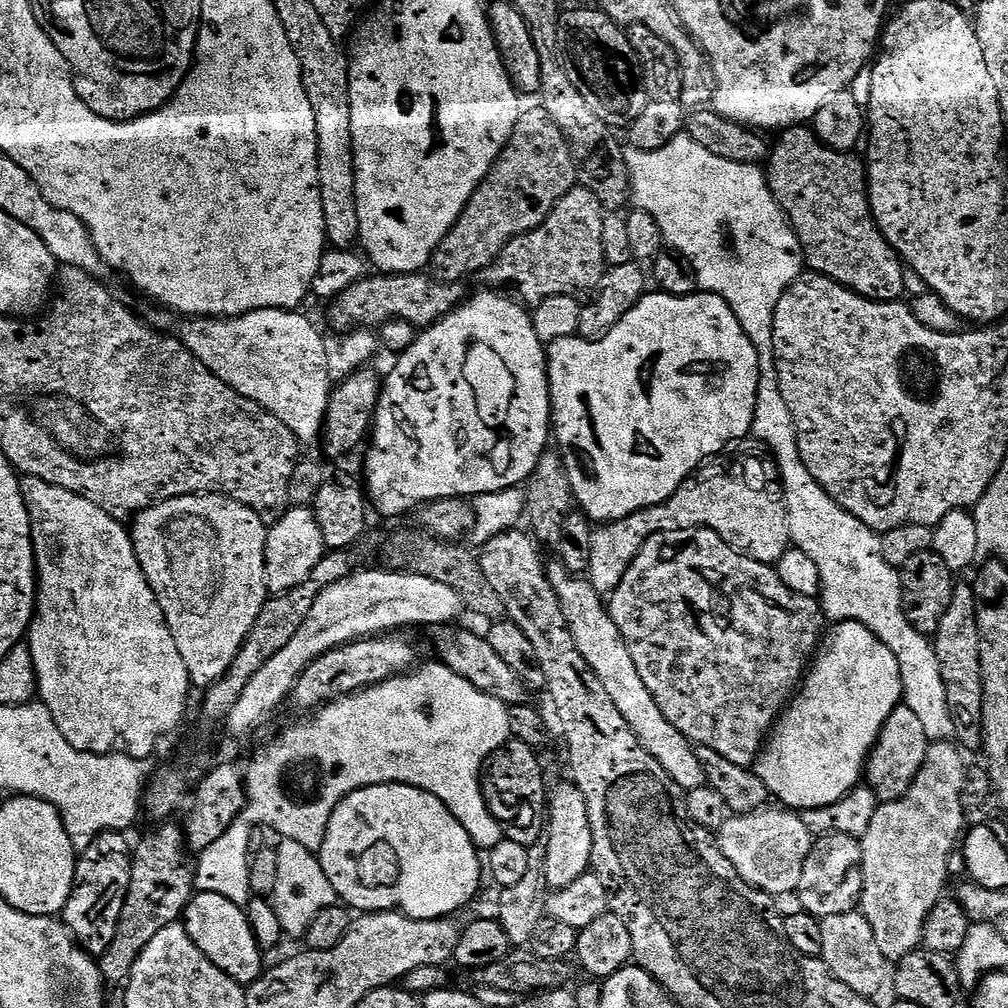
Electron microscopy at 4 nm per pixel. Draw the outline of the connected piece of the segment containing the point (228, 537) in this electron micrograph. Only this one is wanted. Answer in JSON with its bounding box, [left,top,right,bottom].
[130,494,270,689]

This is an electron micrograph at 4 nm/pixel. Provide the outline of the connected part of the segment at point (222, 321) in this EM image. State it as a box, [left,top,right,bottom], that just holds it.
[178,308,334,445]

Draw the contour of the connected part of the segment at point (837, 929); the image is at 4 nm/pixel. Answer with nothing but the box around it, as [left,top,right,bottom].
[820,910,890,998]

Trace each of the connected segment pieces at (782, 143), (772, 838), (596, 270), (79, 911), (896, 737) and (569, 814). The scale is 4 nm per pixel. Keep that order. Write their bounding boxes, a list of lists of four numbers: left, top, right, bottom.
[[766,126,905,302],[718,807,814,898],[482,188,606,306],[62,832,132,958],[866,703,930,804],[546,782,594,889]]

